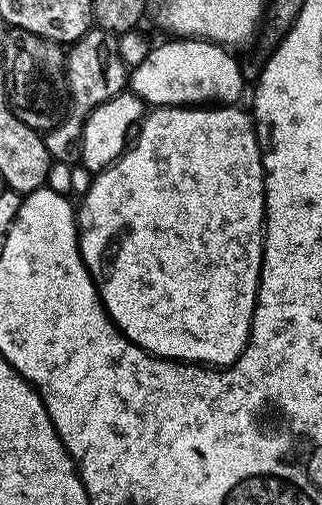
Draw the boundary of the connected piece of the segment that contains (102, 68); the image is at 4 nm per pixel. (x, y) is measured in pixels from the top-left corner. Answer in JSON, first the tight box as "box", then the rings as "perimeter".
{"box":[43,28,130,163],"perimeter":[[[93,28],[83,34],[78,42],[73,42],[67,47],[62,78],[66,86],[68,82],[68,98],[72,101],[72,107],[61,122],[59,119],[58,124],[53,125],[52,129],[43,135],[52,160],[71,163],[88,114],[96,106],[126,90],[130,74],[126,66],[124,70],[124,62],[120,59],[120,46],[116,42],[119,42],[117,35],[111,30]]]}

